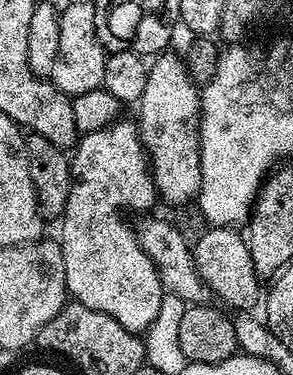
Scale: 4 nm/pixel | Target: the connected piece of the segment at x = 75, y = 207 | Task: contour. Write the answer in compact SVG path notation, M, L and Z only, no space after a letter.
M118 119L106 128L84 133L72 149L67 206L59 220L59 243L68 295L76 303L91 306L91 310L111 314L111 318L115 318L115 322L119 322L119 326L123 326L128 332L143 334L149 329L151 322L155 322L161 299L167 293L161 286L157 267L137 241L136 231L121 221L120 212L124 208L149 208L153 203L158 203L159 197L153 174L149 170L145 148L141 144L141 134L132 119L125 119Z

